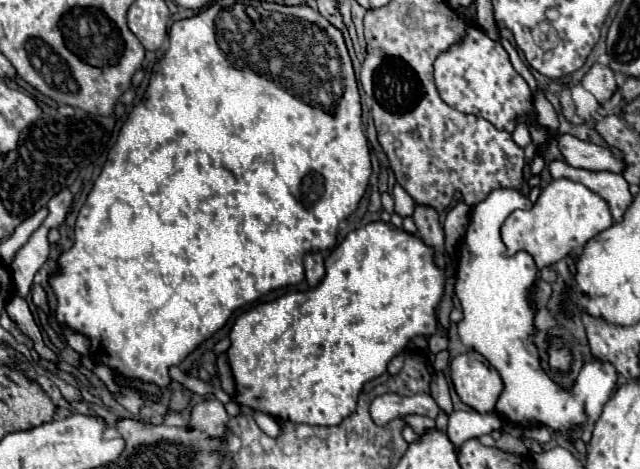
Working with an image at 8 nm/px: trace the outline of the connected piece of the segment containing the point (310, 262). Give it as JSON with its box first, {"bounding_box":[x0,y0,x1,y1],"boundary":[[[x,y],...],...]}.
{"bounding_box":[305,254,325,288],"boundary":[[[307,254],[305,256],[305,278],[307,284],[313,288],[323,280],[325,276],[325,266],[323,266],[323,256],[321,254]]]}

